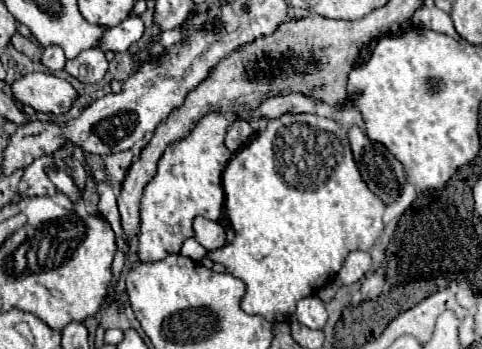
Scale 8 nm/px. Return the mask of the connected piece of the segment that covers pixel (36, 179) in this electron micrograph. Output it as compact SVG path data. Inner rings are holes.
M40 157L36 159L32 165L24 167L24 175L22 181L28 183L26 191L20 191L20 199L26 199L30 195L54 195L56 187L52 185L52 181L46 175L46 167L54 165L52 157Z

